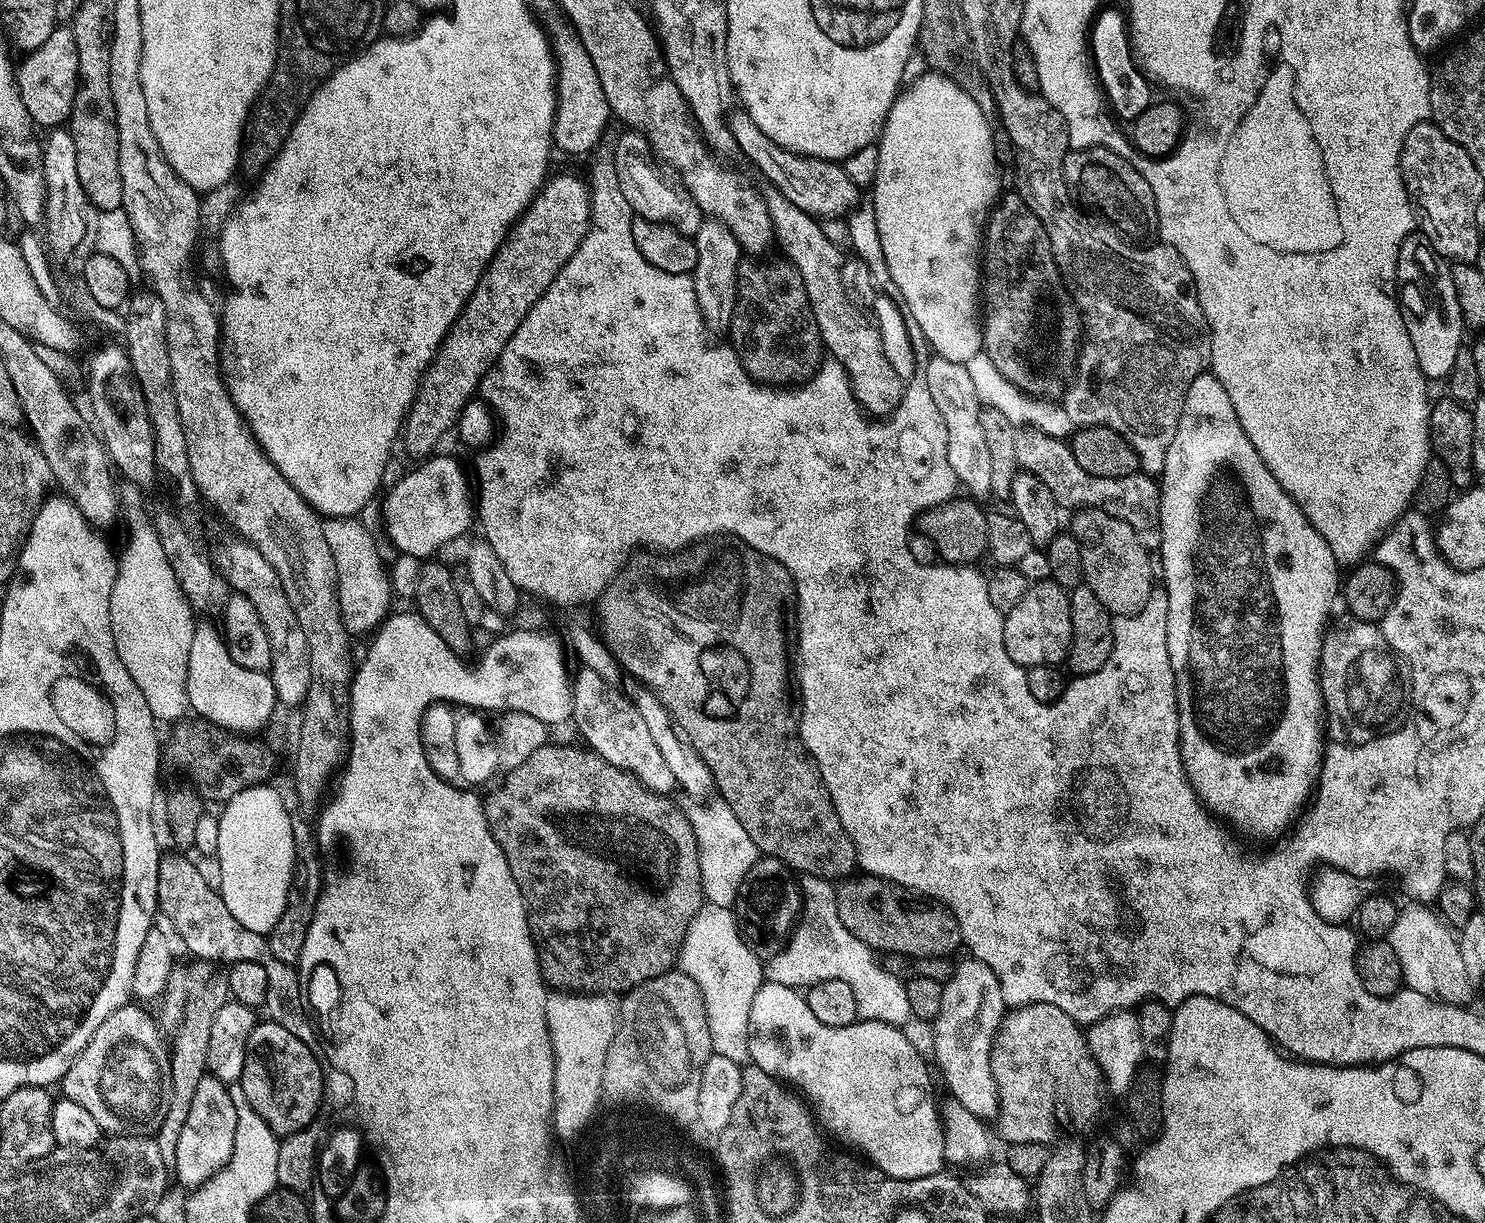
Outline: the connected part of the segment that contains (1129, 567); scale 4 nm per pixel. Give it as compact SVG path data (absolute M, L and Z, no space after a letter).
M1086 508L1073 516L1076 517L1072 520L1070 531L1082 546L1083 583L1098 594L1098 602L1102 602L1113 617L1138 614L1142 606L1146 606L1154 587L1154 560L1148 557L1151 556L1149 549L1145 548L1140 535L1122 518L1112 516L1101 508Z

